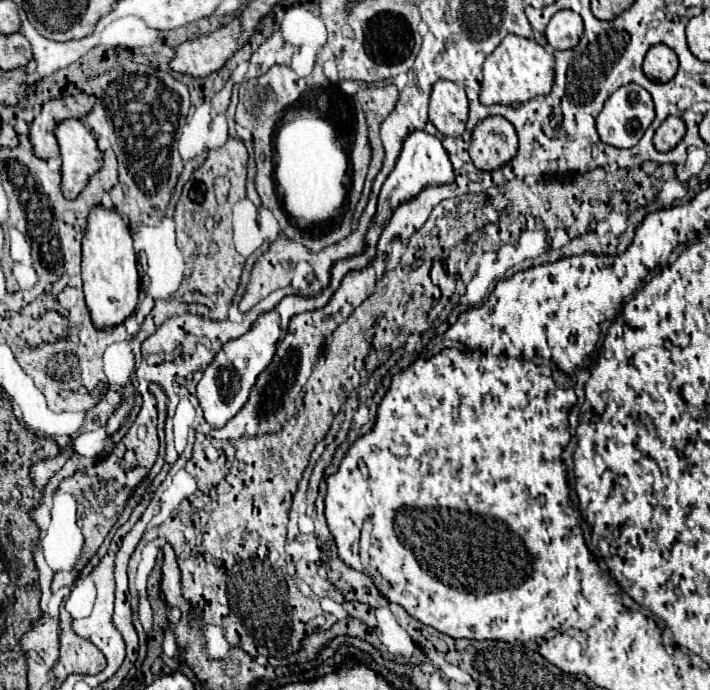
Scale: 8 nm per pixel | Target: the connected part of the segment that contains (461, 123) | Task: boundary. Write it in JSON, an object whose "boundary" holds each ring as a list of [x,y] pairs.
{"boundary":[[[437,81],[433,85],[429,119],[445,137],[461,137],[465,133],[469,101],[465,89],[453,81]]]}

